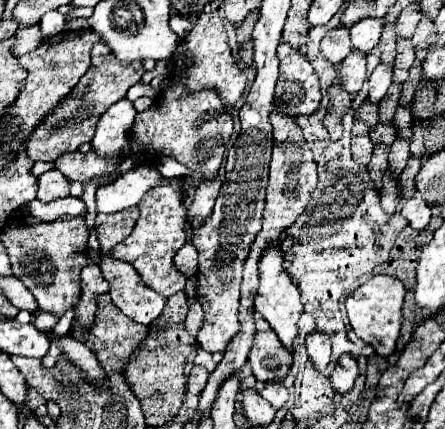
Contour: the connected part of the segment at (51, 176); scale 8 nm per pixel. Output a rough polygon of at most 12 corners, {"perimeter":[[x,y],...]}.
{"perimeter":[[50,169],[38,177],[38,199],[70,195],[68,179]]}

